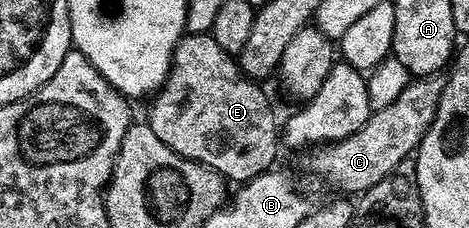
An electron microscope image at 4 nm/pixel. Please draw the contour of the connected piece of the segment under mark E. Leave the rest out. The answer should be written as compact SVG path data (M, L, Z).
M210 33L186 34L176 44L170 71L166 77L166 83L153 95L152 101L154 101L154 107L150 110L148 125L152 128L152 132L156 132L156 136L160 136L160 140L164 140L164 144L168 144L168 148L172 148L172 152L176 152L193 162L199 162L202 166L211 166L217 174L222 175L223 178L229 180L231 183L241 184L248 182L250 179L260 176L264 171L271 169L275 165L274 157L278 154L278 146L280 147L280 122L274 119L274 110L270 107L269 96L258 86L261 85L255 79L248 78L242 73L242 69L238 66L235 55L224 52L224 48L220 48L220 44L216 44L216 40Z

